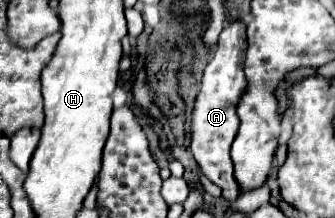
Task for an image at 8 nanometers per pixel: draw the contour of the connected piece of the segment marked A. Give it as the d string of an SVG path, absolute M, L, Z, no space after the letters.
M241 20L227 24L219 36L219 48L205 68L201 92L195 100L193 120L191 120L191 152L193 152L201 172L223 190L223 196L229 202L233 202L239 196L239 188L233 178L229 148L239 130L237 104L239 104L243 92L247 90L247 78L243 72L245 50L247 50L245 24Z

